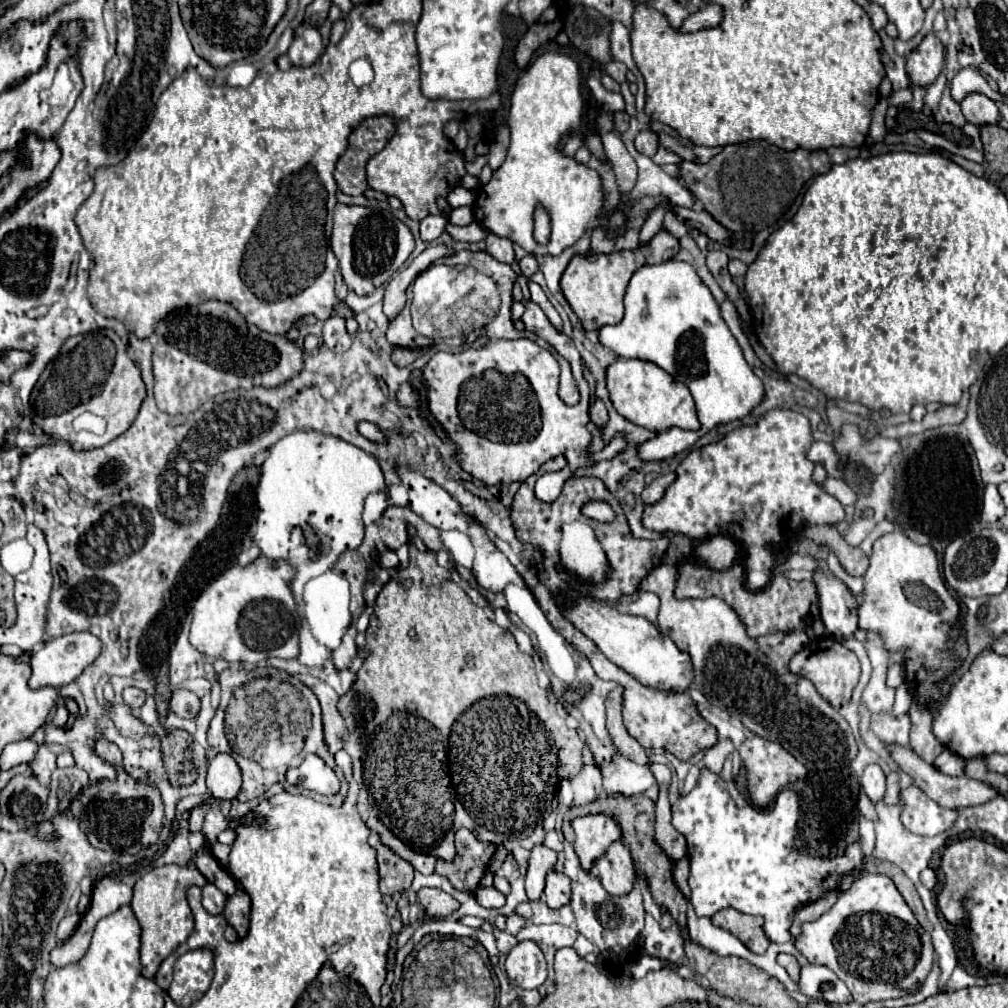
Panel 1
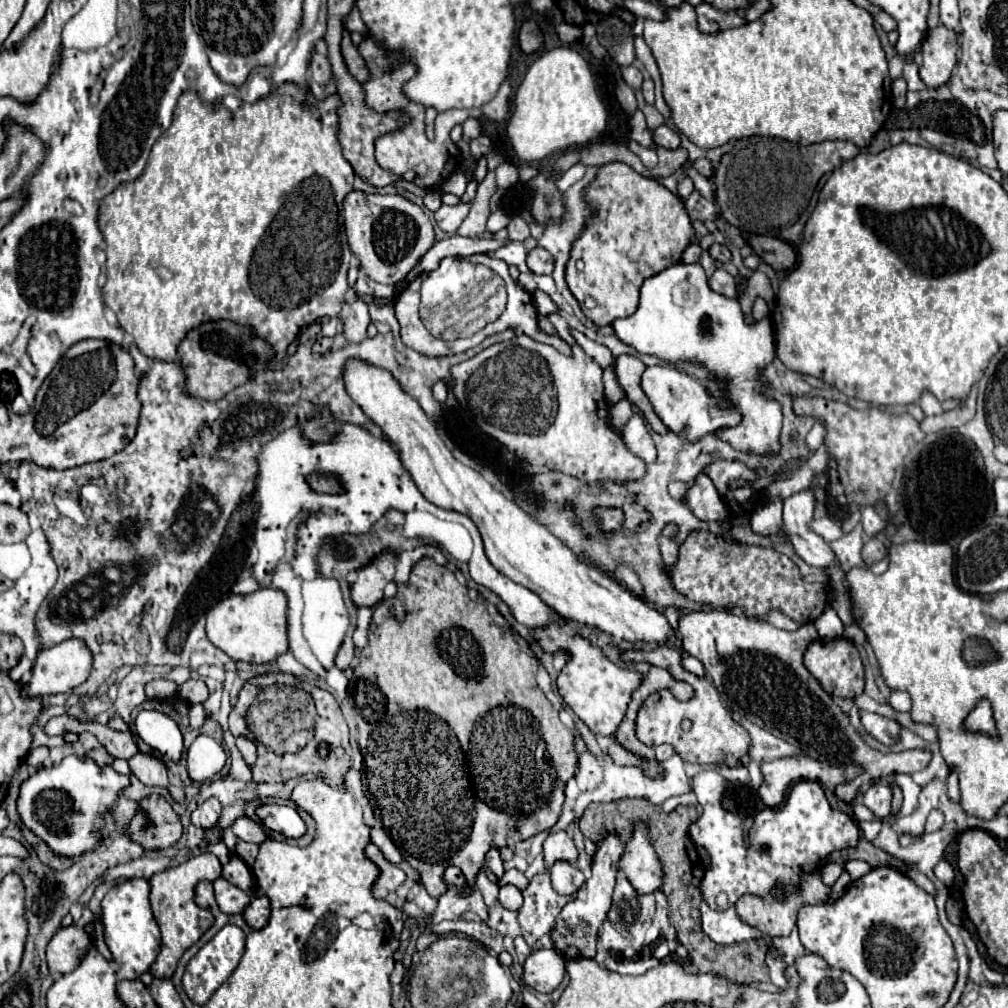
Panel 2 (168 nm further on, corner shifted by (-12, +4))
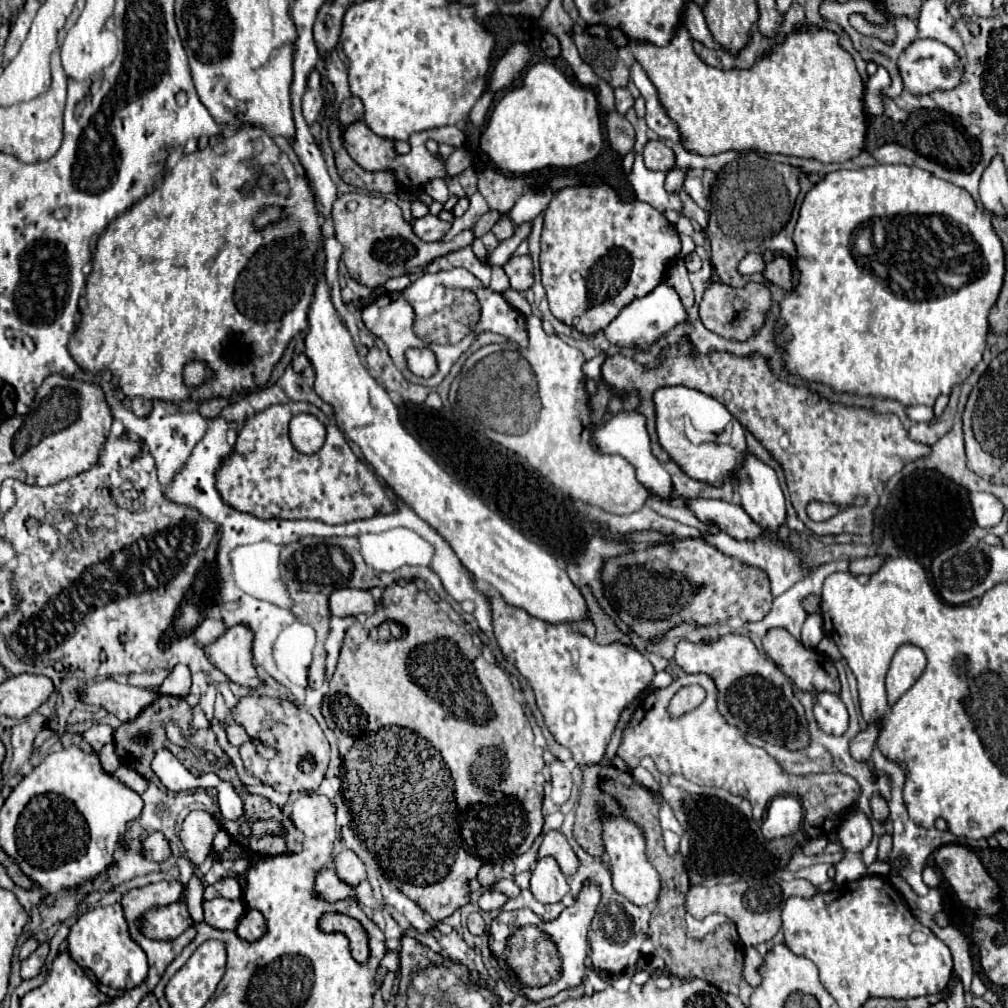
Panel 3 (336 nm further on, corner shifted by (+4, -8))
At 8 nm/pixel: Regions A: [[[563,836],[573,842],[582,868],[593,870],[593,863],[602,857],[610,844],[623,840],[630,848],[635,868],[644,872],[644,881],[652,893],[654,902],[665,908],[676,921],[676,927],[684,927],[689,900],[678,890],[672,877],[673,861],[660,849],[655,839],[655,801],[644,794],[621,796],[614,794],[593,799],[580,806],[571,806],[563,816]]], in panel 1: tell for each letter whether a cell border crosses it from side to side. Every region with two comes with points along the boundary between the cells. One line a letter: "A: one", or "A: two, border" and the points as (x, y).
A: two, border (623, 839), (621, 828), (610, 814), (590, 813), (579, 815), (572, 821), (573, 842)

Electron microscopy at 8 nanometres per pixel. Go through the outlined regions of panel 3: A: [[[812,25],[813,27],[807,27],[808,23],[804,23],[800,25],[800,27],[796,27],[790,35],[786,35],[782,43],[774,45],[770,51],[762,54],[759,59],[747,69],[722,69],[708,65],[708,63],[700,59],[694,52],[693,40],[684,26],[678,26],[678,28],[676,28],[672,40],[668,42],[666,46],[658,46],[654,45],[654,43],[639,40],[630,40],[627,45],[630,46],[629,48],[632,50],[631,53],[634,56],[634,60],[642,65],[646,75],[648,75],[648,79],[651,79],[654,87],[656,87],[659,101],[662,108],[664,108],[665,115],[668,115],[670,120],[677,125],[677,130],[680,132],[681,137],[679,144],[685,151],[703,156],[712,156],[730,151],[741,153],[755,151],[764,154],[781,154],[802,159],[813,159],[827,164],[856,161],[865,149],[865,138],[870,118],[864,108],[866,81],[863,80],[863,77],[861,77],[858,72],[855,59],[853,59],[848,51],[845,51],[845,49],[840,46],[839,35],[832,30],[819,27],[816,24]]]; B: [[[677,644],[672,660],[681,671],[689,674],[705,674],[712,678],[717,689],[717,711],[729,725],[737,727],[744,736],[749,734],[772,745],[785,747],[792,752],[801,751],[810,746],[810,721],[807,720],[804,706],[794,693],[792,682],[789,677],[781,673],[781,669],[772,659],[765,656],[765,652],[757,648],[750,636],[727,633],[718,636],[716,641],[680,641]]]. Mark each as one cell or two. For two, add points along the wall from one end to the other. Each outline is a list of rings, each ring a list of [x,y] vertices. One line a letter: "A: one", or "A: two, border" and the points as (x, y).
A: one
B: one

